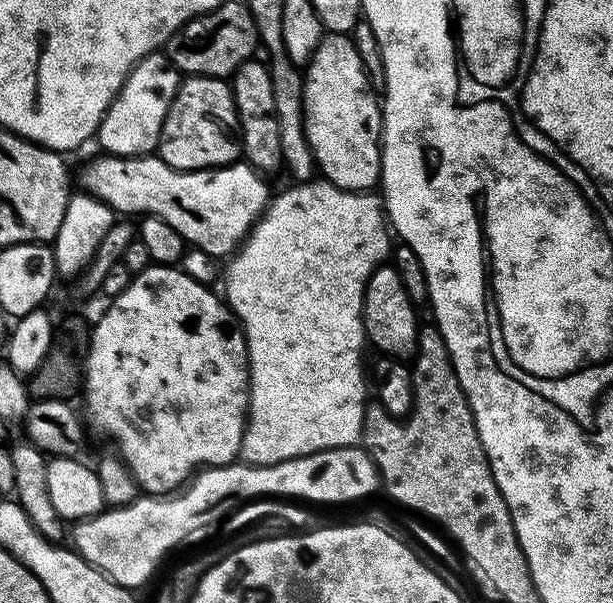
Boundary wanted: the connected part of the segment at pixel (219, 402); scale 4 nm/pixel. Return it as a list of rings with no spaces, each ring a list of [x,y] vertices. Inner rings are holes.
[[[152,264],[144,273],[134,274],[129,287],[125,287],[121,295],[110,298],[108,305],[111,306],[104,311],[99,322],[94,322],[91,330],[91,345],[87,348],[81,382],[81,394],[83,393],[83,401],[87,404],[86,424],[115,440],[115,445],[120,450],[115,449],[121,454],[122,460],[134,477],[135,484],[140,490],[151,495],[167,495],[170,489],[177,488],[187,476],[190,478],[200,467],[226,467],[232,464],[240,456],[243,448],[243,430],[249,416],[247,338],[244,337],[235,314],[224,304],[220,294],[218,297],[211,292],[215,291],[194,281],[182,268]]]

